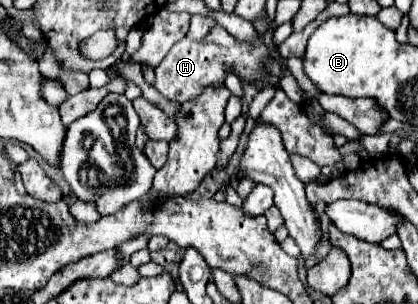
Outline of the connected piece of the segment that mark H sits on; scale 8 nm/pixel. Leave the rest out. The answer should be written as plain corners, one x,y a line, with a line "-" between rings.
255,22
255,28
259,32
259,40
255,44
245,44
245,42
235,40
223,26
213,26
203,44
199,44
195,40
179,40
169,50
169,54
163,58
163,62
155,68
157,90
167,100
185,102
185,100
191,100
197,94
201,94
205,86
221,84
223,76
225,76
225,68
231,68
239,78
245,78
245,80
259,78
263,74
265,60
271,54
267,50
267,46
261,42
261,34
265,32
265,24

